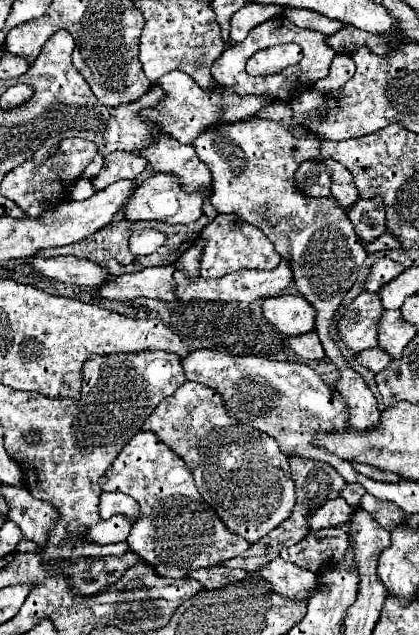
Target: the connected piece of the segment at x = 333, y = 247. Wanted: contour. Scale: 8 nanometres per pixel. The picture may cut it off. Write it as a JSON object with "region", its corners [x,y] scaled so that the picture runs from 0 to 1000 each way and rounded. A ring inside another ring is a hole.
{"region":[[[601,184],[558,197],[525,197],[516,203],[496,203],[482,209],[458,228],[477,254],[501,263],[506,272],[506,298],[511,307],[501,320],[520,335],[558,335],[578,342],[587,351],[621,357],[635,373],[654,383],[659,395],[692,408],[702,427],[706,455],[745,477],[754,487],[754,524],[768,537],[778,562],[807,578],[811,597],[797,613],[826,628],[835,644],[831,672],[845,676],[883,676],[902,666],[907,647],[888,616],[874,609],[864,591],[854,591],[797,534],[788,531],[788,515],[802,487],[821,465],[840,455],[854,439],[859,420],[874,408],[874,392],[854,376],[845,354],[835,351],[826,329],[802,323],[797,310],[749,313],[706,301],[697,288],[697,272],[711,266],[721,254],[759,247],[759,225],[768,216],[735,213],[721,219],[697,216],[687,203],[673,197]]]}

